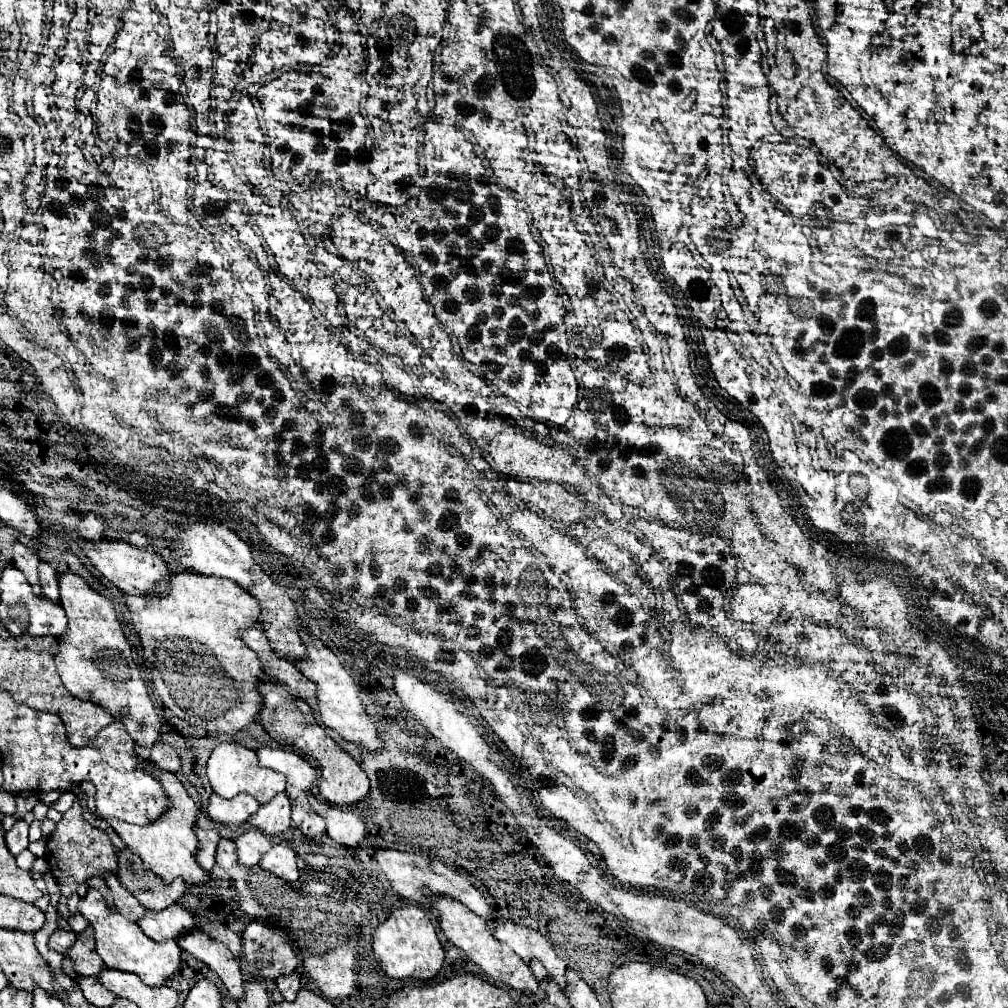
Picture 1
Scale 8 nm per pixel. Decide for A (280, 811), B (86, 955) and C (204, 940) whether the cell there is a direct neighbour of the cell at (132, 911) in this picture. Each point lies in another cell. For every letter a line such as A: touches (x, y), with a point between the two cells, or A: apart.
A: apart
B: apart
C: apart

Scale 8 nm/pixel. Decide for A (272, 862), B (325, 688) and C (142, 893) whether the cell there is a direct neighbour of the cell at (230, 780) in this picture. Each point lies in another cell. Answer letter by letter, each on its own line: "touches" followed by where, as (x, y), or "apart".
A: apart
B: apart
C: apart

